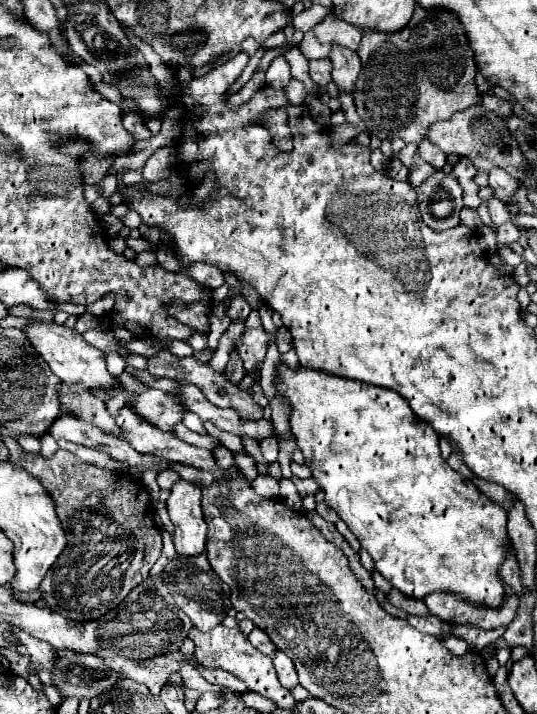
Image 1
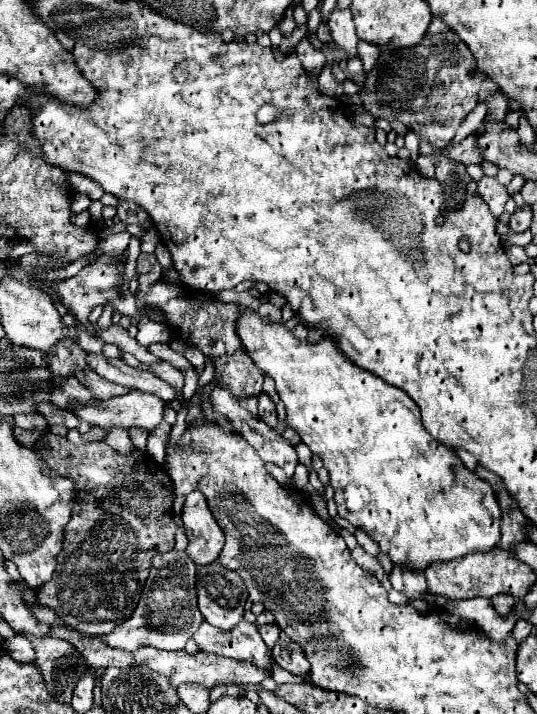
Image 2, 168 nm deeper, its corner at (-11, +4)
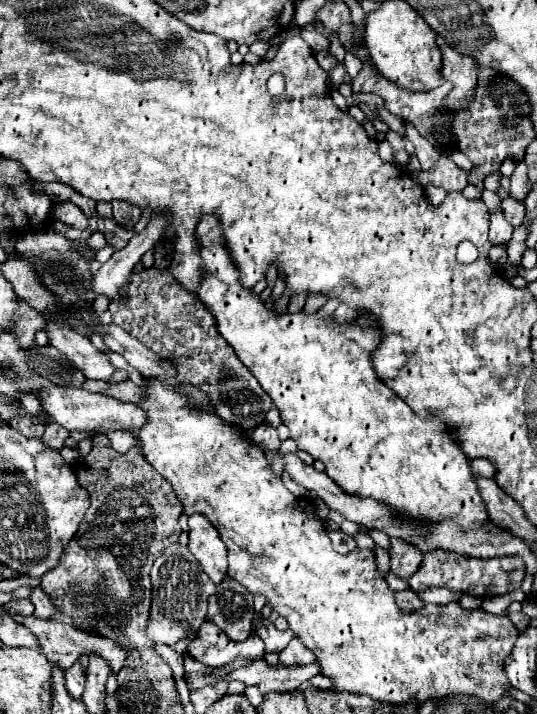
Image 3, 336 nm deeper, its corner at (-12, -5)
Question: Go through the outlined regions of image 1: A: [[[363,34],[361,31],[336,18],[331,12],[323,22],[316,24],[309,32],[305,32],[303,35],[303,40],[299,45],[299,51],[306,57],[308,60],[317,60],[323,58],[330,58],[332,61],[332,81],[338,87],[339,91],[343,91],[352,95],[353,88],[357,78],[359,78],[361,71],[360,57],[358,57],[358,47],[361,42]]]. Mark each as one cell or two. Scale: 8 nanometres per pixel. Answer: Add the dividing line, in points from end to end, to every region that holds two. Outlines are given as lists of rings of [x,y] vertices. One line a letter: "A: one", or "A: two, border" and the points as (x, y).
A: two, border (356, 52), (344, 45), (335, 44), (331, 48), (329, 56)

